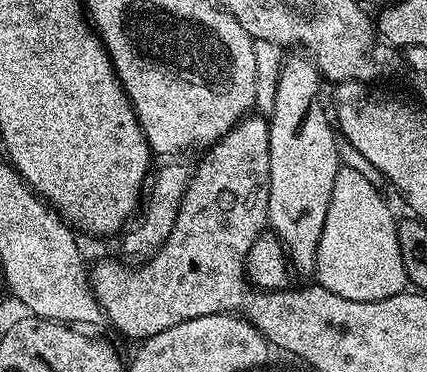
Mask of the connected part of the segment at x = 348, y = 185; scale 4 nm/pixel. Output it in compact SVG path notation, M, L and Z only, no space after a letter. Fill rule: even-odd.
M341 168L334 182L332 203L326 212L326 224L322 228L322 240L316 249L316 269L314 278L319 285L332 294L346 296L346 300L373 302L401 293L406 286L403 257L399 250L397 234L398 218L392 215L390 207L384 203L385 195L375 190L362 176L359 169Z

